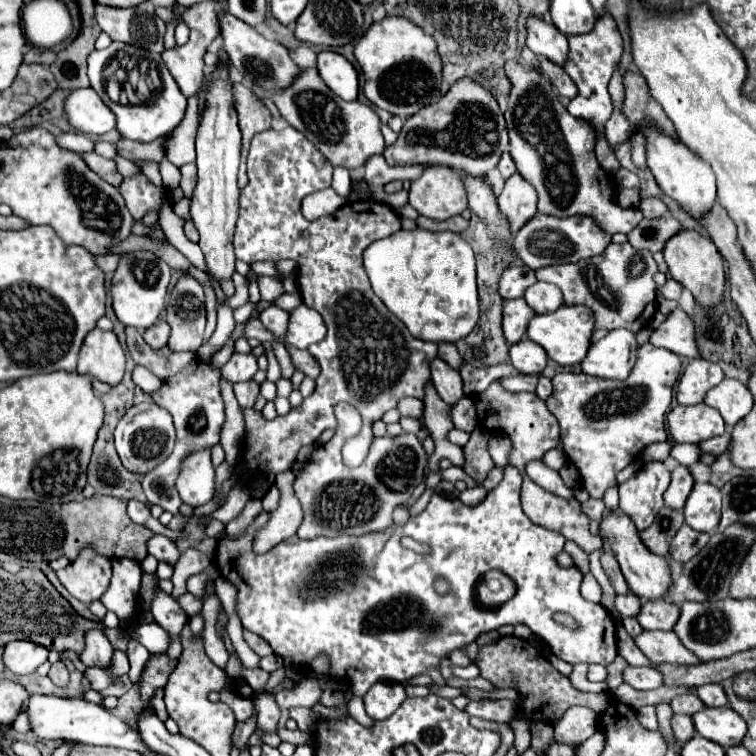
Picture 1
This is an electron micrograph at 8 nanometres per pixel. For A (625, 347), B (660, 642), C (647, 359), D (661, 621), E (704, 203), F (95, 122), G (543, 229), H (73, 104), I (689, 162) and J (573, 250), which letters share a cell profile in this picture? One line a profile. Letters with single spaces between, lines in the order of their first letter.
A
B
C
D
E I
F H
G J

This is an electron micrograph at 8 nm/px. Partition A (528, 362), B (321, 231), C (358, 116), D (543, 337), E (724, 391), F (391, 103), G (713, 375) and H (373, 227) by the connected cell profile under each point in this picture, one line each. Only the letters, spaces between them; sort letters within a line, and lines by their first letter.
A
B H
C
D
E
F
G

